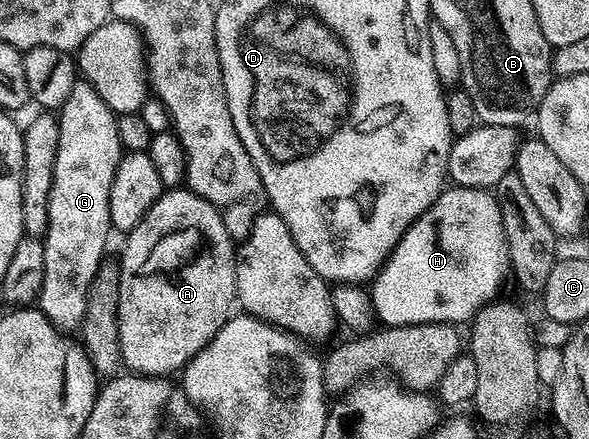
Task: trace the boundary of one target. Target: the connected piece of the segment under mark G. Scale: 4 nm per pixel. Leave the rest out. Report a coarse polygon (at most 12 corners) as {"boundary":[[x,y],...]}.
{"boundary":[[85,78],[60,142],[36,304],[86,319],[107,255],[118,116]]}

